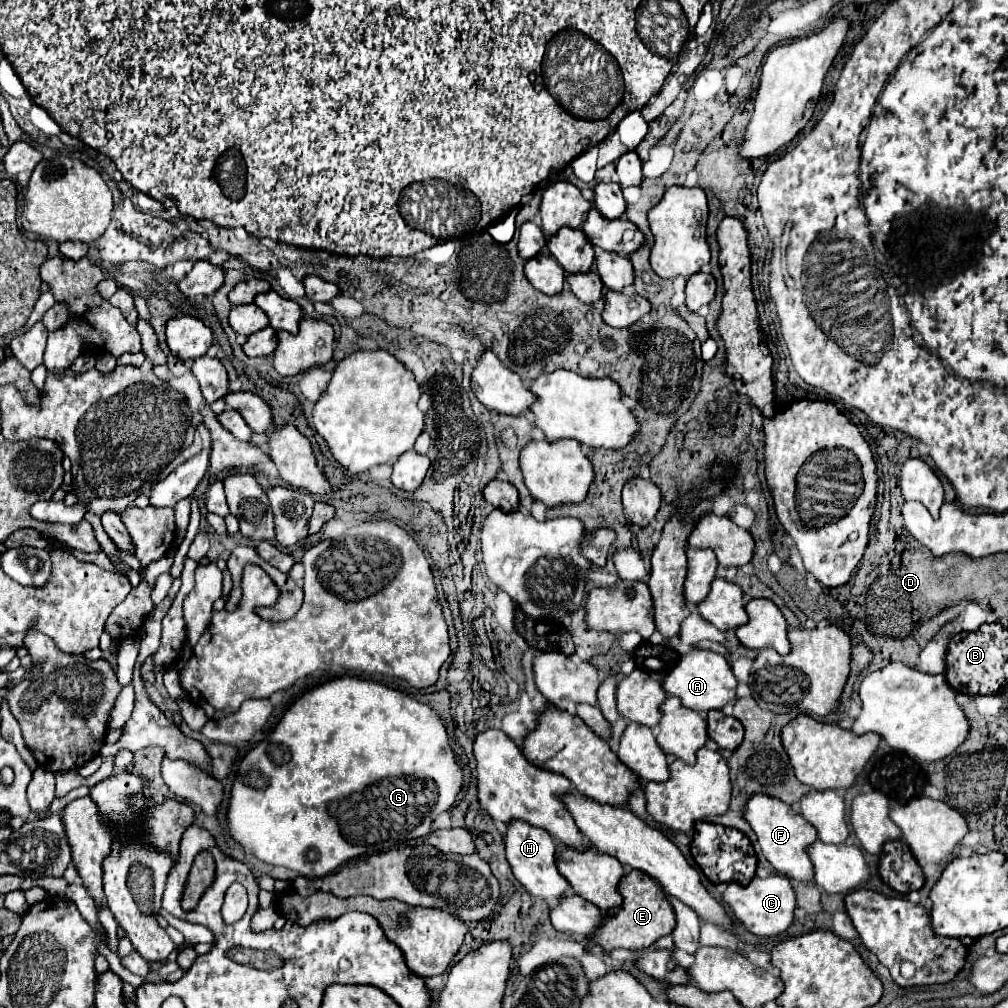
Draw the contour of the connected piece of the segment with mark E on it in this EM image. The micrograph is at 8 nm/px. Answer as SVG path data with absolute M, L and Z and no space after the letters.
M632 871L624 875L618 883L618 891L622 895L622 909L616 909L616 915L606 915L602 913L602 921L596 927L596 931L588 937L588 947L602 947L604 953L610 953L614 949L630 949L630 951L640 951L650 947L656 939L672 933L674 929L674 911L664 895L664 891L658 889L658 883L650 879L642 871Z

